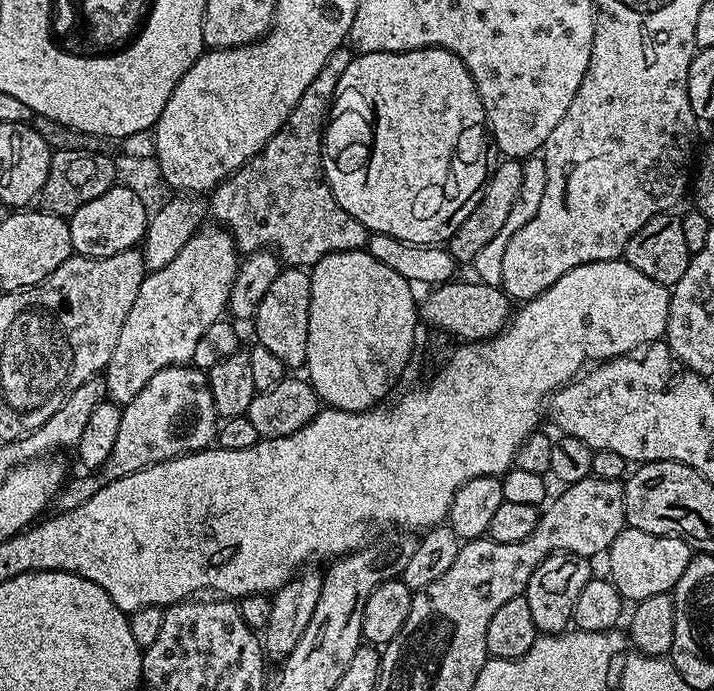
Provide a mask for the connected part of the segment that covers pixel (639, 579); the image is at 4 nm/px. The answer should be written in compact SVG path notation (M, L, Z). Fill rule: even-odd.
M626 526L607 550L607 575L625 601L654 598L654 594L671 593L678 578L682 578L682 573L686 571L686 566L690 566L693 555L692 545L679 534L646 534L646 530Z

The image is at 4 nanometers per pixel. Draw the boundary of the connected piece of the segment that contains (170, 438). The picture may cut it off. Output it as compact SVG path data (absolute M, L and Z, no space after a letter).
M182 364L162 370L150 378L150 382L129 404L123 405L118 439L114 442L110 458L98 469L98 474L84 474L88 476L81 480L69 479L56 497L55 507L61 512L74 510L82 506L86 498L94 498L105 482L117 480L120 476L154 466L158 462L200 452L209 447L217 436L218 417L207 371Z

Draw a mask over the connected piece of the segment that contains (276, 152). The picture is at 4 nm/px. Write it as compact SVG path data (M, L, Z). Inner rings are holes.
M348 46L334 50L334 54L326 58L326 66L318 70L314 82L310 82L302 98L298 98L298 106L290 110L290 118L286 118L278 134L265 142L264 149L254 154L254 158L246 161L234 175L228 176L217 188L212 189L211 219L216 219L213 221L236 239L237 249L241 253L271 250L279 255L285 265L307 269L326 258L326 254L358 252L367 245L370 235L368 228L338 206L330 186L324 183L324 163L320 157L320 151L324 148L324 129L328 126L332 101L336 99L336 87L342 74L346 74L346 66L350 66L353 55L353 49Z

